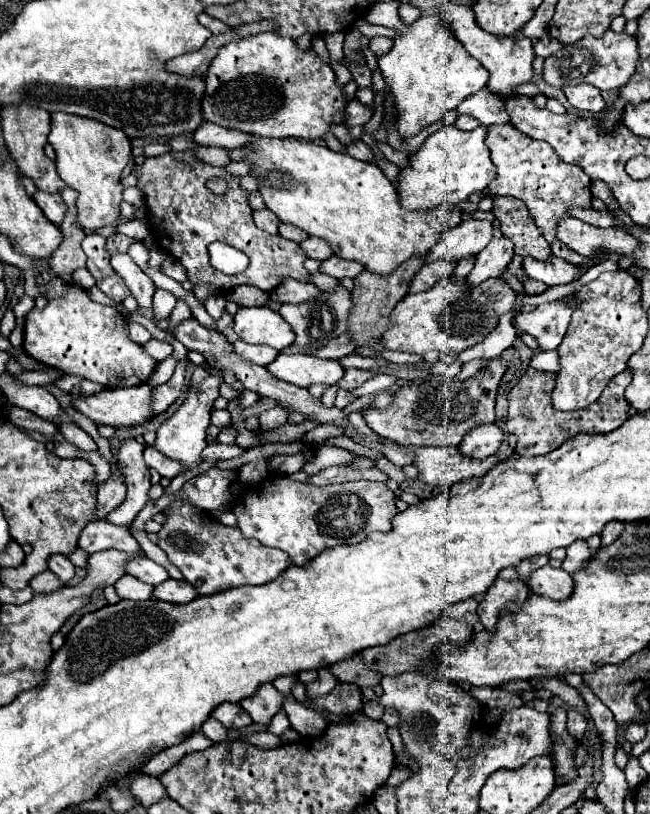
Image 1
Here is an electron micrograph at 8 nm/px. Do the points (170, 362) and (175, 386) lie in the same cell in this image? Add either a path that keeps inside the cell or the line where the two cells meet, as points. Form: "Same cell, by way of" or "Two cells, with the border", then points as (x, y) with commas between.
Two cells, with the border (154, 388), (158, 387), (159, 385), (163, 385), (163, 383), (166, 383), (173, 376), (174, 370), (176, 369), (178, 362)

